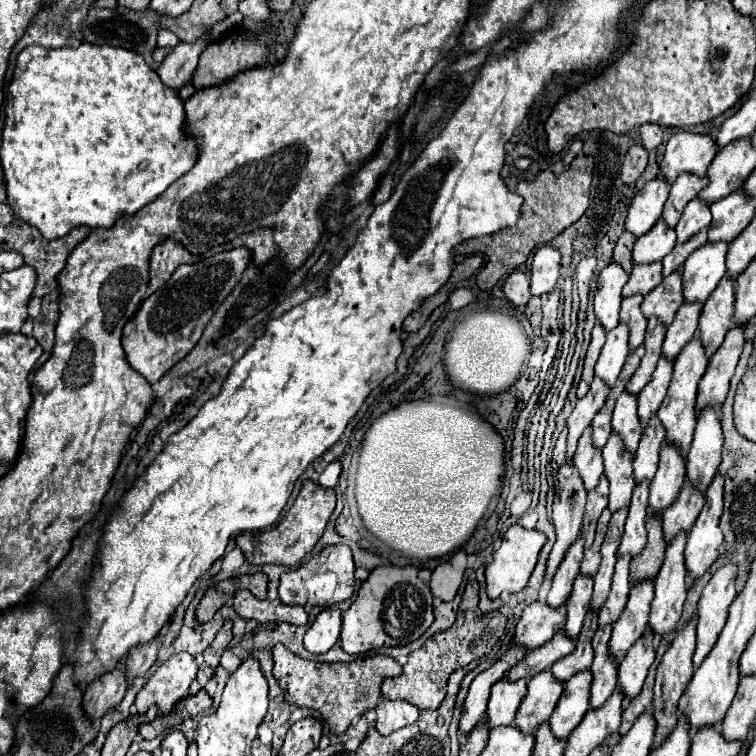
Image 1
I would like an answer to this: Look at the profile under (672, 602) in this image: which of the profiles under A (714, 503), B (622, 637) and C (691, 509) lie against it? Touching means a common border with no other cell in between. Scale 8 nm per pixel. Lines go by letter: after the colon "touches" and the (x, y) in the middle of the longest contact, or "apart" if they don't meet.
A: touches (684, 551)
B: touches (651, 602)
C: touches (676, 534)

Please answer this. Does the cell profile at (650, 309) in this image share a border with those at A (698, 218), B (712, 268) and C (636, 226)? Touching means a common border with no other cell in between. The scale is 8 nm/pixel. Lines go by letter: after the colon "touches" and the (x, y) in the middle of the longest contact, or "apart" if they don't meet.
A: apart
B: touches (682, 284)
C: apart

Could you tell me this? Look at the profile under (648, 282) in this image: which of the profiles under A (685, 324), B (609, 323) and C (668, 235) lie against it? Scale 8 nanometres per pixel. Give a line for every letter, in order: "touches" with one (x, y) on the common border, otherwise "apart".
A: apart
B: touches (623, 285)
C: touches (648, 262)

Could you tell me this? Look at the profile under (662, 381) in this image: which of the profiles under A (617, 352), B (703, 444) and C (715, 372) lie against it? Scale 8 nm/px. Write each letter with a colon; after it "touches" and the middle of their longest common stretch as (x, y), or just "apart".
A: apart
B: apart
C: apart

